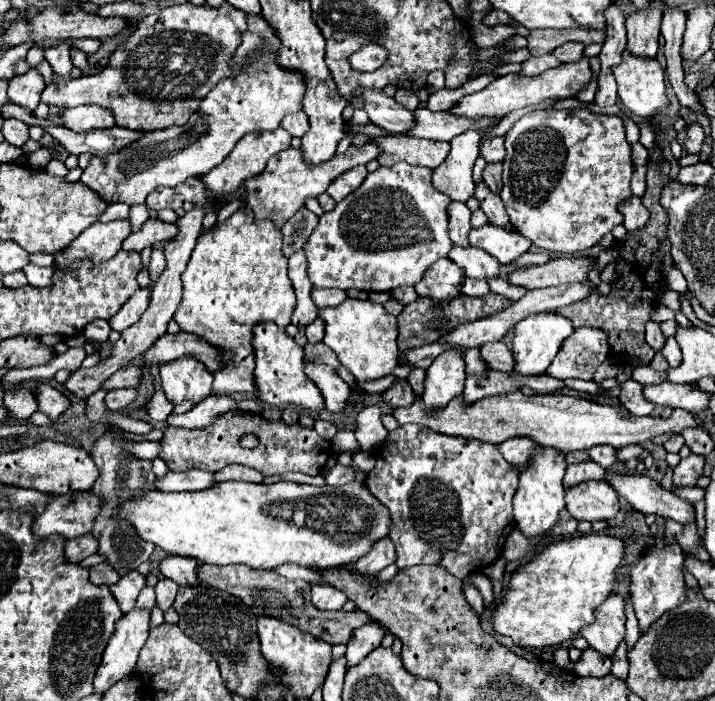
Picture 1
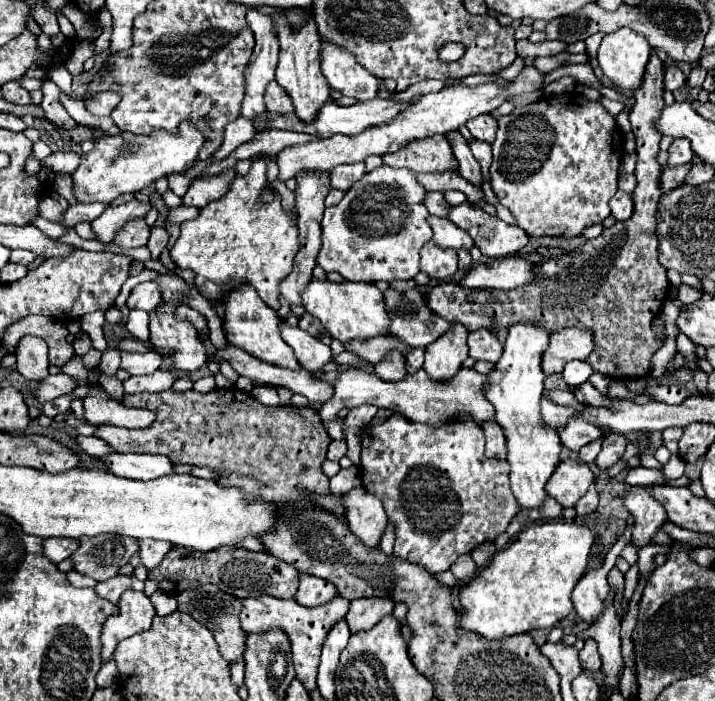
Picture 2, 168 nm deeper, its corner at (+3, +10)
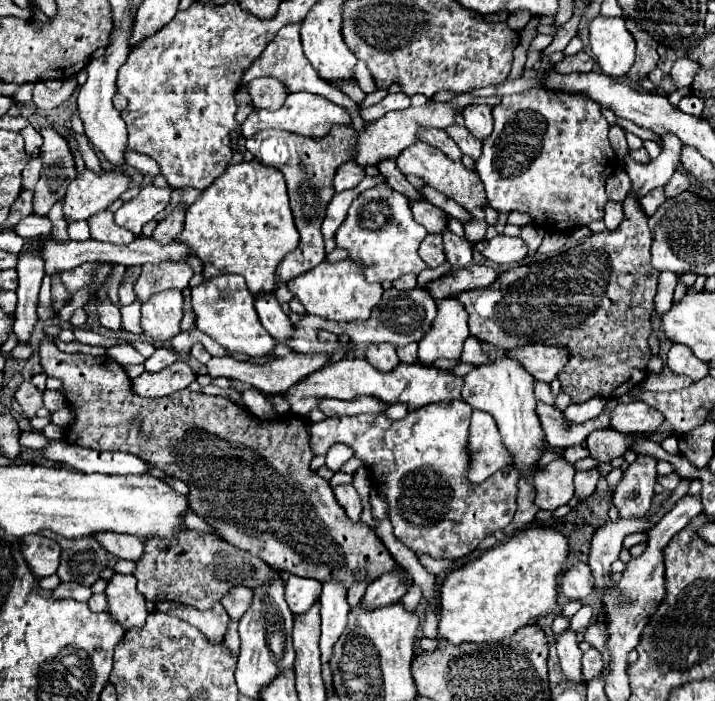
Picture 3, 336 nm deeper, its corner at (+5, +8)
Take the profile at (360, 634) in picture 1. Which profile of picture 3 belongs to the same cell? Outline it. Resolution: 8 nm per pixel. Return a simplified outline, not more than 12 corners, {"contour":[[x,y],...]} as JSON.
{"contour":[[404,568],[366,588],[362,606],[384,608],[406,594],[412,578]]}

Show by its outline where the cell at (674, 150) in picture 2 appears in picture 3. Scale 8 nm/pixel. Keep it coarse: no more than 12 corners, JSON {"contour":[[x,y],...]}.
{"contour":[[662,138],[662,154],[640,164],[630,154],[622,158],[632,192],[642,198],[664,186],[680,166],[682,142]]}

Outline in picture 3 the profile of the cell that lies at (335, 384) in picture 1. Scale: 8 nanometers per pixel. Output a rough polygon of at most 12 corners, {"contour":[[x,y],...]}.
{"contour":[[274,294],[256,296],[262,326],[278,344],[294,340],[294,324]]}

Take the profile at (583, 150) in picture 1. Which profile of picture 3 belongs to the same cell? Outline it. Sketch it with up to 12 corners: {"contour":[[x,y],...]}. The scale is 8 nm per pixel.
{"contour":[[586,96],[492,110],[490,206],[568,232],[602,220],[616,154]]}

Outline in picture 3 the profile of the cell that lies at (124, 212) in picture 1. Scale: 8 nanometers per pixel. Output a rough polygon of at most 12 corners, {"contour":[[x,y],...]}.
{"contour":[[26,216],[14,228],[22,238],[50,236],[48,216]]}

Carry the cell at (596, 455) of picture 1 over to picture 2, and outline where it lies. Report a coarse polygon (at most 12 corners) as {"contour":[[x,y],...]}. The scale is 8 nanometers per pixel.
{"contour":[[568,418],[560,428],[562,446],[578,452],[602,436],[598,426]]}

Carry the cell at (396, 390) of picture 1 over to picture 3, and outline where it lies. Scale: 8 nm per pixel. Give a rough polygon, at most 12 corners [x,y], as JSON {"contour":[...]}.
{"contour":[[370,344],[366,360],[380,372],[400,364],[390,344]]}

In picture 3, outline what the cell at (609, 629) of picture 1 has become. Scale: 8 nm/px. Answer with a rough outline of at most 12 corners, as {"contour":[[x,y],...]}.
{"contour":[[588,564],[564,572],[560,590],[568,600],[586,600],[594,592]]}

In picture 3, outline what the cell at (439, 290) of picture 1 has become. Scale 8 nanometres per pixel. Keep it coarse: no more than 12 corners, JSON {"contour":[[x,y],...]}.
{"contour":[[428,234],[420,248],[420,258],[428,268],[446,262],[440,234]]}

